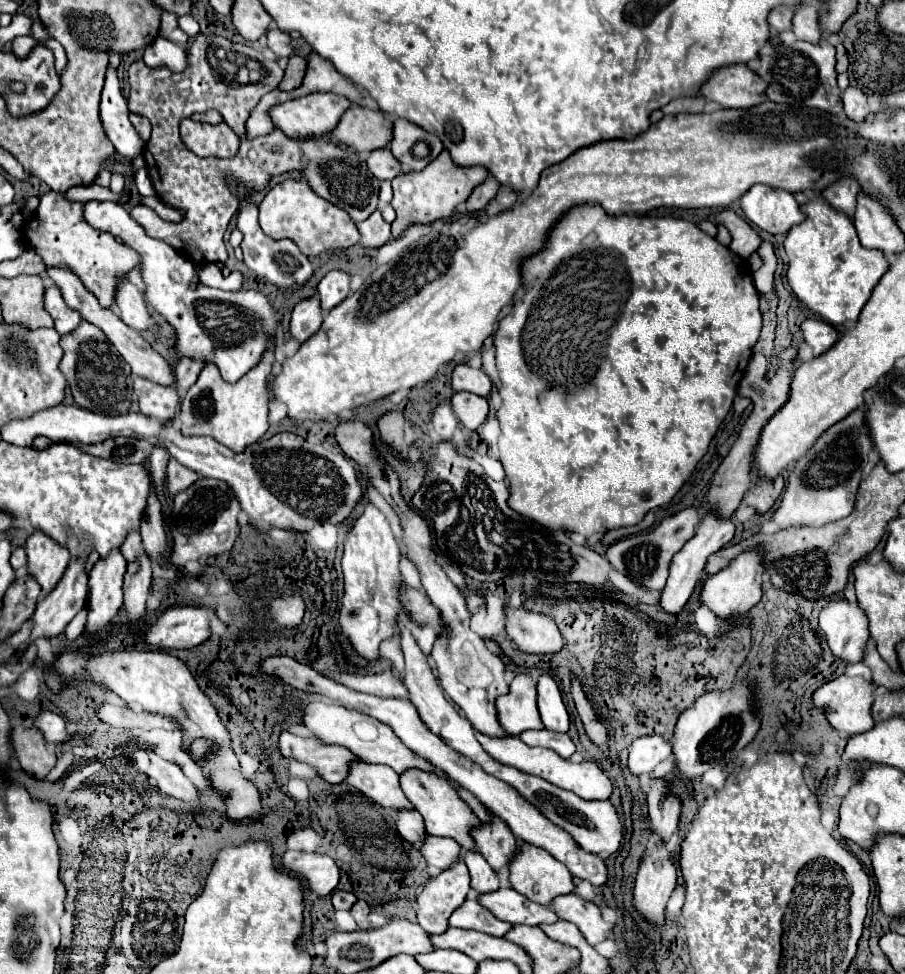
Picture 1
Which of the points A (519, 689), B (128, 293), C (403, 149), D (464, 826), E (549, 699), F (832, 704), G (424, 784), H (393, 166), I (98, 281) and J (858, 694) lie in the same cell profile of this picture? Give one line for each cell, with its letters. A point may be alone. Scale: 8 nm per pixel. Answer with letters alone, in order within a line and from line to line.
A
B
C
D G
E
F J
H
I

